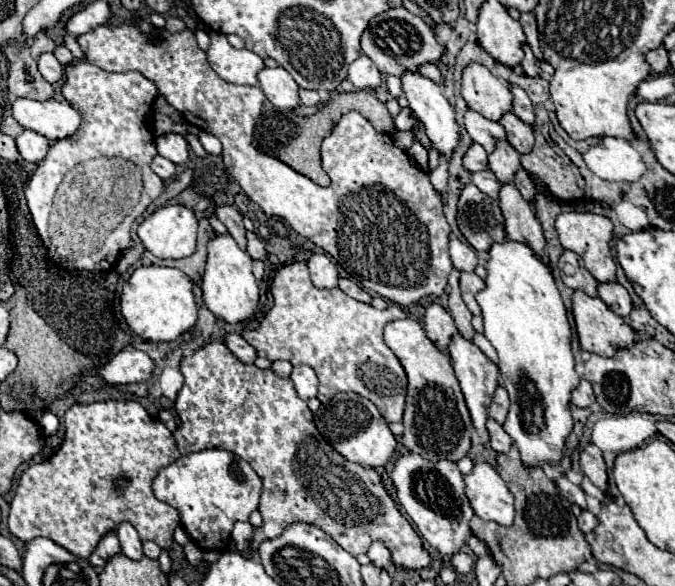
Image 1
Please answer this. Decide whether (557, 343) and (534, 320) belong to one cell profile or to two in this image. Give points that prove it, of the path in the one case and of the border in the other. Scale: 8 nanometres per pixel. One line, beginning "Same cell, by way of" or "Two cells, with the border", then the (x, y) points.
Same cell, by way of (547, 330)

